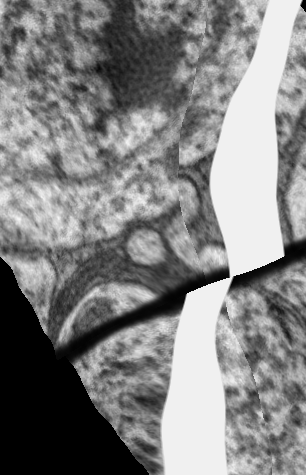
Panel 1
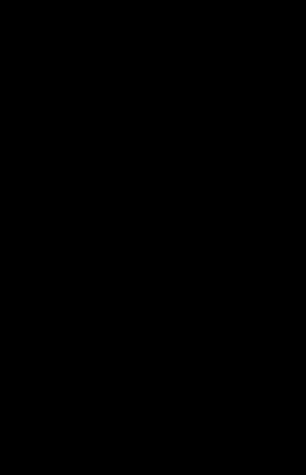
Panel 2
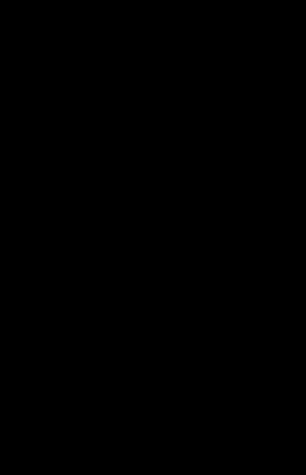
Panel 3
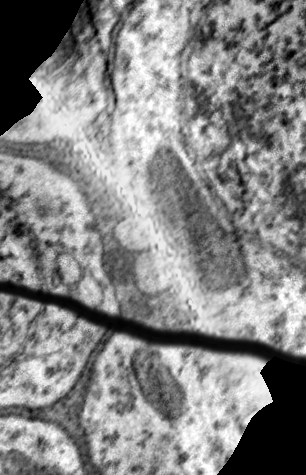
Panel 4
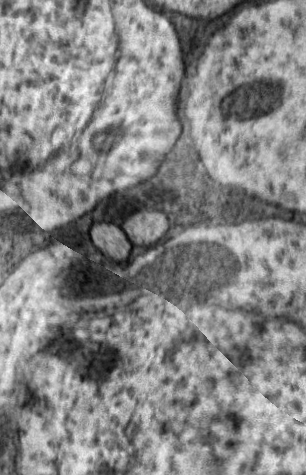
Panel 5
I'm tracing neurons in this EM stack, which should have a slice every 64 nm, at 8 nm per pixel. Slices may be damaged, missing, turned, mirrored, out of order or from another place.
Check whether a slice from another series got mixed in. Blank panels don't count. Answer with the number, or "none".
none

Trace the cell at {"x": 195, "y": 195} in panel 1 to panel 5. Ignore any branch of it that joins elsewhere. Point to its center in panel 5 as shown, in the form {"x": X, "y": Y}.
{"x": 145, "y": 229}

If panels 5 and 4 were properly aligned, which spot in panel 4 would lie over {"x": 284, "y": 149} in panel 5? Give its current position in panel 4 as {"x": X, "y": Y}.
{"x": 225, "y": 373}

